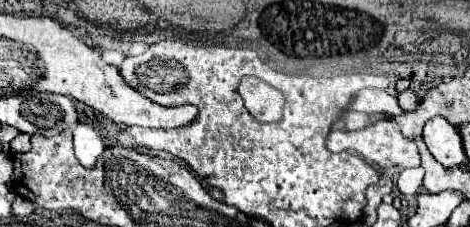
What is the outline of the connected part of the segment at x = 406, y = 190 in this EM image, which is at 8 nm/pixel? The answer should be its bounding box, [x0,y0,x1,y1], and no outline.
[398,168,424,196]

